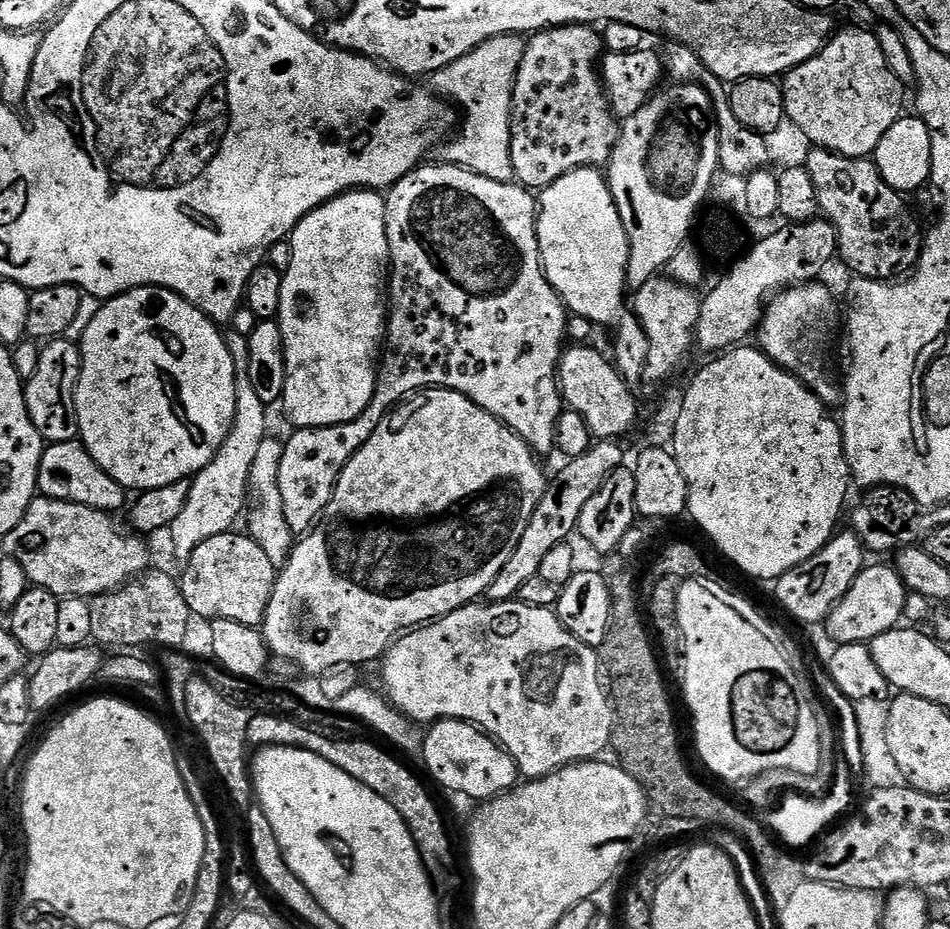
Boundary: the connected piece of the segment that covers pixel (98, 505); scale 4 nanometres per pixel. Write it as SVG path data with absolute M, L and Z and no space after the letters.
M79 439L61 444L48 444L42 454L42 462L38 466L38 482L36 483L39 495L50 500L69 500L82 506L90 506L99 512L119 513L124 504L126 489L86 451Z

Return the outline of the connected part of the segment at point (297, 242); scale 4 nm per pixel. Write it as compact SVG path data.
M353 190L327 200L292 231L292 257L282 282L278 323L284 335L286 390L282 411L296 428L350 422L370 406L378 357L386 340L386 285L390 280L385 197L376 190Z

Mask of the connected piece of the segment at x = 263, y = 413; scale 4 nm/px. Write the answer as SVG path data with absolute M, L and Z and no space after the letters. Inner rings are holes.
M227 329L224 341L234 360L235 370L235 418L226 442L207 467L191 479L190 497L185 509L174 520L170 529L173 532L172 555L177 565L188 564L194 550L209 538L231 531L247 505L249 476L257 457L259 447L268 436L269 409L255 393L250 379L250 346L247 336Z

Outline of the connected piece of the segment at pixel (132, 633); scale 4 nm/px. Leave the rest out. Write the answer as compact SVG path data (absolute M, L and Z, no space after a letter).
M149 570L113 592L91 597L89 610L91 639L105 649L112 648L108 650L140 650L143 644L157 644L160 650L180 650L194 623L177 577L159 570Z

